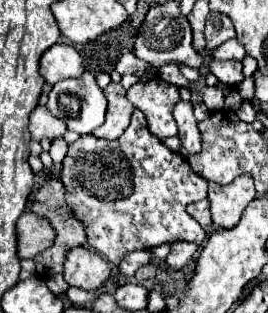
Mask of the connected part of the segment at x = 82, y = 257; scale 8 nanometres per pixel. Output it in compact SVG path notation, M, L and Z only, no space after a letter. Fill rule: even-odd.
M73 247L65 255L63 277L73 287L99 289L109 277L109 263L87 247Z

